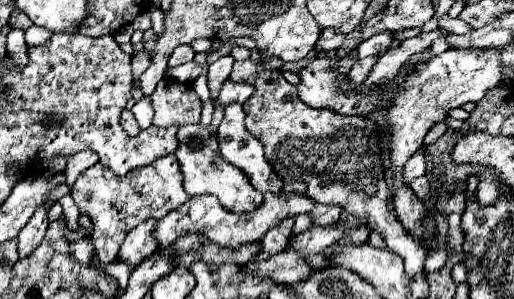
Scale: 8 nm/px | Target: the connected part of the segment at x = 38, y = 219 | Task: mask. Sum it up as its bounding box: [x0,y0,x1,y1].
[17,206,47,256]

